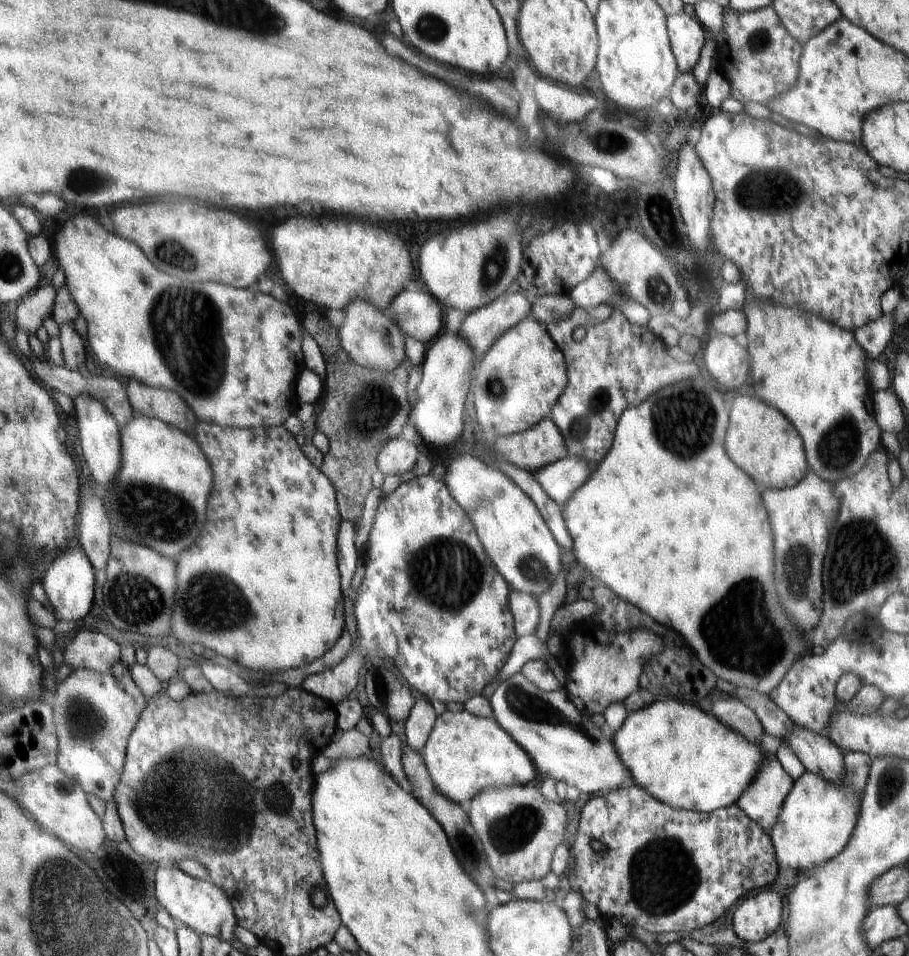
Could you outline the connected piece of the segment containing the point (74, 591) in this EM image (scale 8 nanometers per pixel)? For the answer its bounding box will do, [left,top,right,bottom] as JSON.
[42,544,96,620]

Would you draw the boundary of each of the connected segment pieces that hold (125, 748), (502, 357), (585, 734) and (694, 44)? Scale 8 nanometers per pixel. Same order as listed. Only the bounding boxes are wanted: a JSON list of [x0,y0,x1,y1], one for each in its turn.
[[55,661,149,803],[472,312,567,439],[489,672,631,795],[668,12,707,73]]

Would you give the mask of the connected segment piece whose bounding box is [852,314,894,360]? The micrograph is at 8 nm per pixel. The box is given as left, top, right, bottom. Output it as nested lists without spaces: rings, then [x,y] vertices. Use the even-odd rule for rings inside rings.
[[[883,314],[876,322],[861,326],[860,329],[853,330],[854,338],[860,343],[865,350],[865,354],[872,360],[878,359],[880,352],[886,348],[890,342],[893,330],[893,314]]]

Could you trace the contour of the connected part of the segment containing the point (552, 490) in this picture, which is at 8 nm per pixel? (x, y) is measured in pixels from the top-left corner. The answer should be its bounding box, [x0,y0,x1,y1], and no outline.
[532,456,590,510]

